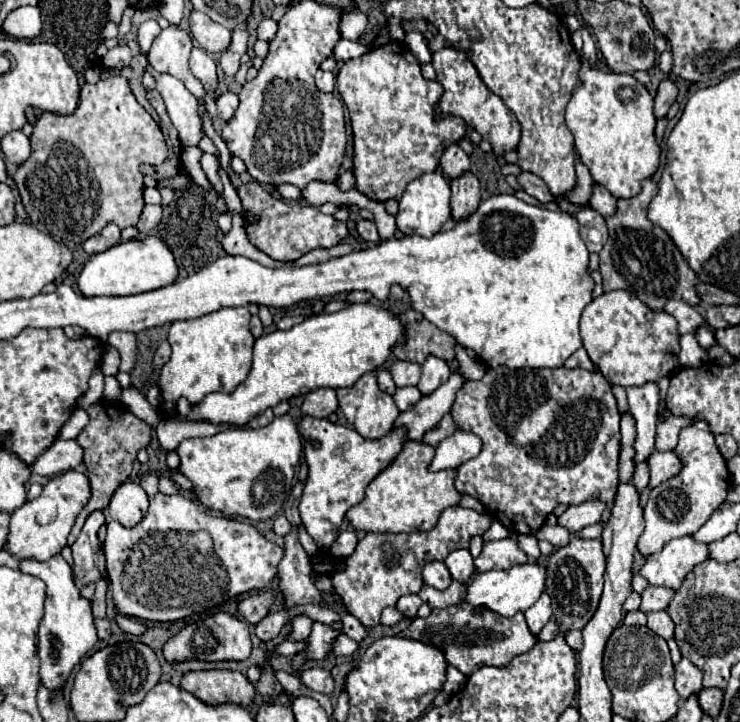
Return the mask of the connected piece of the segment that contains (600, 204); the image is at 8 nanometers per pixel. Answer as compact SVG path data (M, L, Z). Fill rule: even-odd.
M595 183L591 199L589 199L589 205L591 205L591 209L595 209L597 213L601 213L605 217L605 215L613 215L615 213L617 199L605 187L601 187L599 183Z

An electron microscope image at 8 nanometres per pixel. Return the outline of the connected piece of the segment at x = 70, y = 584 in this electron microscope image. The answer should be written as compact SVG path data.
M55 555L51 561L35 561L35 559L23 559L21 571L35 575L45 581L47 585L47 599L45 599L45 617L39 625L39 659L41 659L41 683L49 689L61 691L71 669L87 655L93 645L97 643L97 631L93 625L93 613L91 613L91 601L81 597L71 567L61 555Z

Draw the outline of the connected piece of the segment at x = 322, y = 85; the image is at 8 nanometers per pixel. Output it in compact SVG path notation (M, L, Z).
M317 71L315 73L315 85L317 85L317 89L319 91L323 91L323 93L329 93L329 91L333 91L333 73L329 73L329 71Z

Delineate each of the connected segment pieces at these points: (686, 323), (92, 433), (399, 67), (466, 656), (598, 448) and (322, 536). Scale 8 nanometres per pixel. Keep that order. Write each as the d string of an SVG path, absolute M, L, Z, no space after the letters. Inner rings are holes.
M669 301L663 307L663 311L669 313L669 315L673 315L677 319L677 323L679 323L679 327L677 327L679 335L693 333L699 325L705 325L703 317L691 305L687 305L685 301Z
M101 399L87 409L87 415L89 415L89 423L85 425L85 429L81 431L77 441L85 449L85 465L89 469L89 483L91 483L91 499L85 505L85 509L79 513L75 525L69 533L67 547L71 547L75 543L75 539L79 537L87 515L91 511L105 509L109 505L109 499L115 493L115 489L129 477L129 473L133 469L133 461L137 459L137 451L147 447L151 441L151 427L145 421L141 421L139 417L135 417L123 405L117 405L117 403L111 405L109 401Z
M389 41L357 59L345 61L337 73L337 91L349 109L353 127L355 187L373 201L401 199L407 183L423 173L435 171L445 147L449 147L449 143L459 143L465 135L465 123L459 117L435 119L435 107L443 95L443 87L437 81L423 79L419 61L403 41Z
M469 603L433 609L425 619L415 617L405 631L397 633L397 637L417 639L421 643L441 647L441 651L445 651L445 661L457 667L463 675L471 675L481 665L507 665L515 655L529 651L537 643L535 635L525 623L524 612L518 612L515 617L501 617L493 615L493 611L473 611Z
M495 367L495 369L487 369L483 379L479 381L467 381L459 391L457 391L457 399L449 411L453 415L453 421L457 423L457 429L461 431L469 431L475 433L477 437L481 437L481 453L477 457L473 457L471 461L463 463L457 469L457 477L455 477L455 489L459 493L471 495L477 501L483 503L483 507L487 509L487 513L497 519L501 525L505 525L509 531L513 533L525 533L525 535L535 535L539 531L539 527L545 523L547 515L555 509L557 503L565 503L565 505L579 505L583 501L589 499L601 499L603 503L609 503L615 499L615 491L617 491L617 461L619 461L619 409L617 409L617 401L613 397L611 385L609 381L599 373L599 371L585 371L585 369L531 369L531 367L523 367L523 369L509 369L509 367Z
M303 417L299 433L303 437L305 459L309 465L309 477L299 503L301 523L319 549L329 549L339 535L347 509L363 499L365 487L399 455L405 445L407 431L405 427L393 427L381 439L365 439L355 429L331 423L329 419Z

